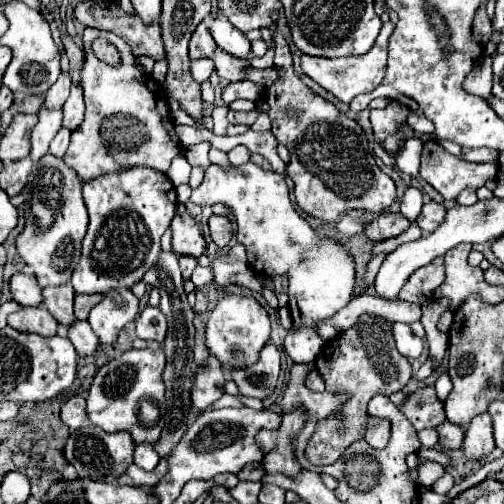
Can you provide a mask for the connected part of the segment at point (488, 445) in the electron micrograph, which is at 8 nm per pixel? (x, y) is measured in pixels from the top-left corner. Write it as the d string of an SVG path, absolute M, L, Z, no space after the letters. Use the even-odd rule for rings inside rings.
M481 413L465 429L463 455L467 461L479 461L479 459L487 457L493 449L495 449L495 443L493 443L491 417L489 417L489 413Z

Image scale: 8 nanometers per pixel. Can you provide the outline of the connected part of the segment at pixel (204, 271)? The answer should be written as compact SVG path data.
M197 265L195 271L193 271L193 275L191 275L191 281L193 281L195 287L201 287L201 285L209 283L211 279L213 279L211 269L209 269L209 267L201 267L201 265Z

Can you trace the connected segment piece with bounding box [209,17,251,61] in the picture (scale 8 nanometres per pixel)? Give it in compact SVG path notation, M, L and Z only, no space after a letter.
M225 17L213 19L213 23L211 23L209 29L211 29L211 35L213 35L215 43L223 51L227 51L233 57L239 57L241 61L249 61L251 41L241 31L237 31Z

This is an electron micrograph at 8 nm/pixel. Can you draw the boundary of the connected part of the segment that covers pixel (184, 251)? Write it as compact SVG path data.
M177 205L177 213L171 221L173 231L173 251L177 255L191 255L199 257L205 251L205 239L201 235L199 225L187 213L185 205Z

